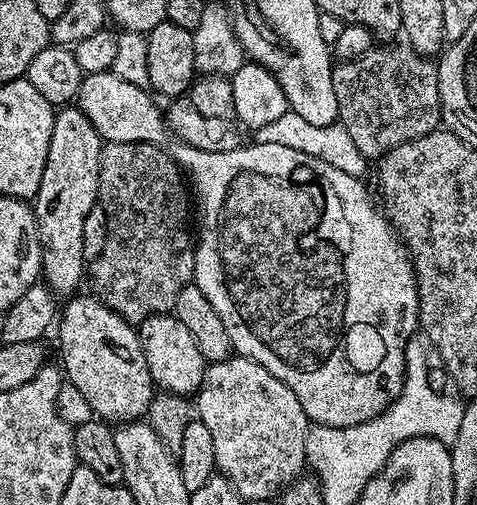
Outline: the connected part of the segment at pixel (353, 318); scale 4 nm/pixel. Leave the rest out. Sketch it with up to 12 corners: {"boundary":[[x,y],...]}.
{"boundary":[[177,145],[194,285],[309,423],[402,392],[420,301],[361,179]]}

